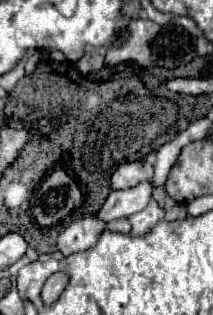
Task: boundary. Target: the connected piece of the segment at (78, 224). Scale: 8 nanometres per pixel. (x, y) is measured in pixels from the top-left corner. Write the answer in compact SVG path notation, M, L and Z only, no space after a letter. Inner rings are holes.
M83 214L81 218L73 220L69 226L65 226L57 236L57 248L63 252L63 256L71 256L75 252L91 250L97 244L97 238L101 232L111 230L119 234L129 234L131 224L127 218L119 218L113 222L103 222L97 218L97 214Z

